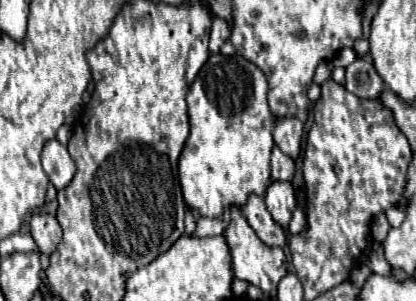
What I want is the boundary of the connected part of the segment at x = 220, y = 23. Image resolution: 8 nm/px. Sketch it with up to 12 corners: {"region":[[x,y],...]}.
{"region":[[220,17],[212,19],[210,49],[216,53],[228,37],[230,27]]}

